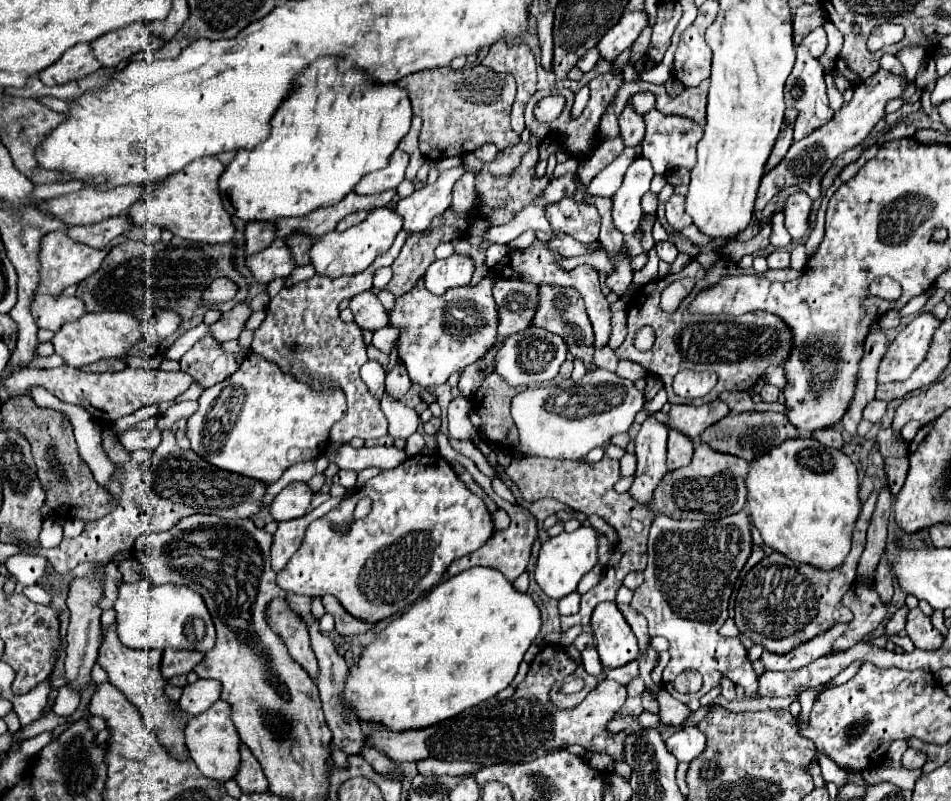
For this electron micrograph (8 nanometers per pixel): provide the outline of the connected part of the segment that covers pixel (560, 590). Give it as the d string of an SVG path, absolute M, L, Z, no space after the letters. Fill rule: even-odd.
M581 526L571 534L561 532L559 536L553 536L547 542L543 542L535 562L535 582L549 598L559 600L575 592L583 574L587 574L595 564L597 564L597 532L593 528Z

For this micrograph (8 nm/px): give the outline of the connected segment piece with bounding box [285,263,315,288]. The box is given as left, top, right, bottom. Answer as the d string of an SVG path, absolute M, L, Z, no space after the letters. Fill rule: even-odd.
M309 263L307 266L296 267L289 276L287 283L285 284L286 288L290 288L291 286L301 282L308 280L309 278L315 275L315 269L312 264Z

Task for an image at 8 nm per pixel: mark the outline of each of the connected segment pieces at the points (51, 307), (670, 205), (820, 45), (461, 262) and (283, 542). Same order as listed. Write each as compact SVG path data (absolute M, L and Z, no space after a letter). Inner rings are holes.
M35 296L31 314L39 328L57 332L65 322L75 322L85 314L85 306L77 296Z
M673 194L669 200L667 200L667 222L669 222L669 226L673 226L675 230L681 230L681 228L685 228L685 226L689 226L691 224L691 218L689 218L689 214L685 212L685 208L683 208L683 204L685 204L685 196L677 196L677 194Z
M823 28L813 30L813 32L803 40L803 44L811 50L811 54L813 54L815 58L821 58L821 56L825 54L825 50L827 50L827 34L825 34L825 30L823 30Z
M453 254L447 260L435 260L427 268L427 272L423 276L423 282L425 282L429 292L439 296L439 294L445 294L449 288L467 286L473 270L475 270L475 266L473 266L471 258Z
M329 498L327 502L323 502L319 508L315 508L313 512L297 518L297 520L287 520L287 522L281 522L275 536L273 536L273 546L271 546L271 568L275 572L283 570L285 564L289 562L289 558L297 552L297 548L301 546L303 542L303 536L305 536L305 530L307 526L325 516L329 510L333 510L343 498Z

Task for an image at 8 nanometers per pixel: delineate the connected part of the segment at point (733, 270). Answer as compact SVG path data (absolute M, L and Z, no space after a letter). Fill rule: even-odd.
M693 260L689 262L689 266L685 266L679 274L667 276L665 280L655 280L643 286L643 290L637 290L639 294L635 294L635 298L629 304L629 318L627 318L627 338L625 342L619 346L619 350L615 350L619 360L633 360L637 364L641 364L647 372L659 376L665 384L665 390L669 394L669 402L671 404L707 404L713 402L723 390L747 390L749 386L755 384L757 378L761 378L761 374L765 372L767 366L783 366L789 350L791 350L791 334L789 328L785 326L783 320L779 320L777 316L763 312L763 310L755 310L749 312L745 316L693 316L689 314L689 302L707 286L715 286L715 282L719 282L719 276L735 276L735 274L749 274L749 270L737 268L733 262L727 260L719 260L713 270L703 272L701 266ZM685 276L693 276L697 280L695 288L681 302L681 308L673 314L667 314L659 308L659 290L663 290L669 282L677 280L677 278L685 278ZM643 326L651 326L655 330L655 342L653 348L647 352L641 352L635 348L635 334L643 328ZM679 370L711 370L719 376L713 392L709 392L703 398L679 398L671 384L673 378Z

